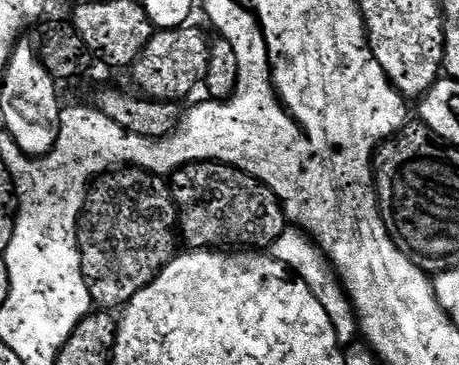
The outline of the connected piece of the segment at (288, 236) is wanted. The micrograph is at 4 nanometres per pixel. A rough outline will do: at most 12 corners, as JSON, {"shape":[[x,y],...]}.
{"shape":[[296,226],[271,257],[309,285],[340,346],[360,337],[342,282],[327,254]]}

